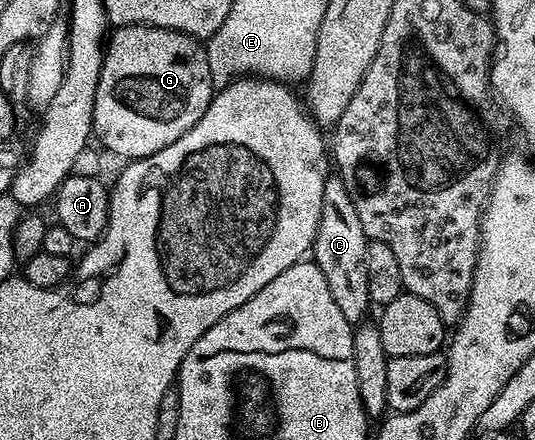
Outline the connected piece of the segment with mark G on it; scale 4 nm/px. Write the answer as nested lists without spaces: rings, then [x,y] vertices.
[[[134,23],[125,29],[115,29],[110,32],[109,38],[105,43],[103,53],[103,64],[101,73],[97,81],[97,93],[95,94],[95,104],[93,105],[93,135],[97,140],[100,139],[111,151],[127,151],[126,158],[143,159],[153,151],[165,149],[167,143],[172,143],[176,135],[184,135],[193,125],[197,125],[199,116],[209,102],[209,80],[207,78],[207,52],[201,46],[200,40],[184,37],[180,31],[164,31],[162,29],[152,29],[146,27],[144,23]]]

